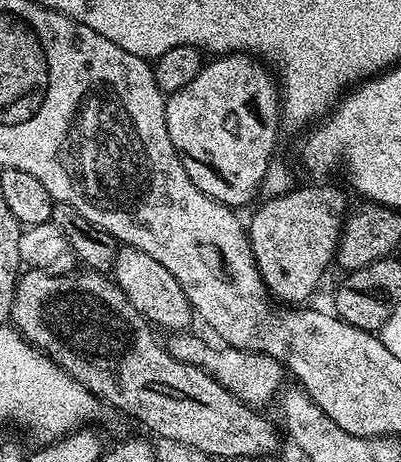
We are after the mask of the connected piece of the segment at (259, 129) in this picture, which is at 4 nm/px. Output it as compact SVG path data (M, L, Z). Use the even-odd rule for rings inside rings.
M221 54L216 58L210 59L205 67L199 70L198 76L188 86L183 86L183 90L178 92L168 93L165 102L165 113L167 114L167 134L171 134L171 142L179 154L187 174L191 178L191 182L195 182L195 186L199 186L199 190L203 190L203 194L215 198L221 204L232 208L240 208L239 206L247 203L257 191L259 193L262 191L269 165L274 163L275 160L273 151L277 148L277 127L283 124L283 117L281 114L278 81L275 79L274 73L258 57L248 54Z

